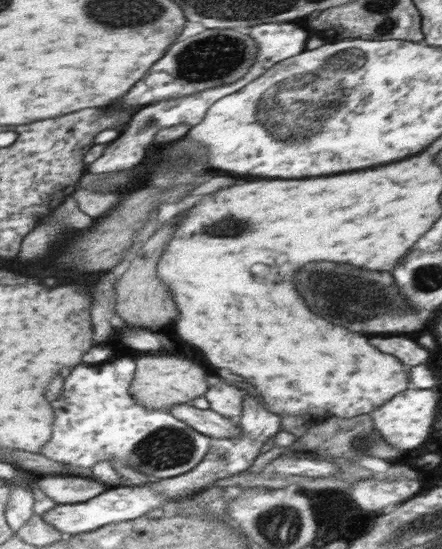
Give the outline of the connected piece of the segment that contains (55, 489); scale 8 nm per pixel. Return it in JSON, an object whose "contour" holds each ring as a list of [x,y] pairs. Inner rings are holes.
{"contour":[[[52,476],[39,478],[38,483],[58,504],[80,504],[104,494],[111,486],[102,480],[80,476]]]}

